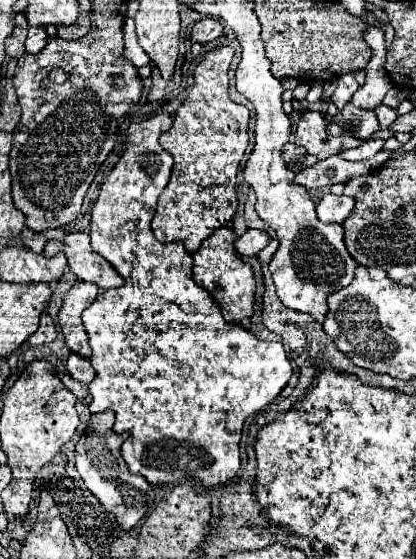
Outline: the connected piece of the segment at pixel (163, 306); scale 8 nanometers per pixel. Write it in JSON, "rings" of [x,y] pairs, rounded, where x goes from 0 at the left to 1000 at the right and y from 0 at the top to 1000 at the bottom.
{"rings":[[[380,204],[365,208],[346,218],[332,222],[313,222],[313,229],[303,233],[308,243],[308,258],[303,258],[303,272],[293,275],[293,283],[284,286],[284,293],[269,301],[269,308],[260,311],[260,318],[245,329],[240,351],[226,361],[221,372],[221,390],[216,390],[216,426],[221,426],[221,444],[231,451],[240,451],[274,479],[279,487],[288,487],[298,494],[298,508],[279,519],[255,519],[240,522],[236,533],[221,540],[216,551],[207,551],[197,558],[197,576],[207,587],[207,597],[216,605],[216,623],[221,623],[221,658],[231,662],[231,676],[216,683],[212,698],[221,705],[221,719],[216,719],[216,737],[236,737],[236,733],[274,733],[279,741],[279,755],[274,755],[274,773],[308,773],[308,787],[298,787],[293,794],[293,819],[303,823],[308,837],[317,848],[337,848],[346,852],[361,866],[399,866],[399,862],[438,862],[447,855],[471,855],[481,859],[481,866],[495,869],[514,869],[514,866],[538,866],[543,859],[553,859],[572,837],[577,837],[577,780],[582,780],[582,762],[591,755],[596,744],[625,737],[639,723],[649,723],[673,701],[678,694],[692,687],[697,673],[702,673],[702,655],[697,644],[688,640],[683,619],[678,612],[635,612],[620,608],[615,601],[606,601],[596,590],[587,590],[572,580],[553,580],[534,569],[534,558],[524,551],[524,544],[514,540],[514,533],[500,526],[500,519],[471,512],[471,504],[462,501],[462,458],[442,447],[438,433],[406,433],[385,436],[361,408],[361,394],[375,379],[375,361],[389,347],[389,340],[399,336],[404,322],[409,322],[409,304],[413,304],[413,279],[380,258],[380,247],[389,236],[399,236],[413,225],[413,208],[409,204]]]}

